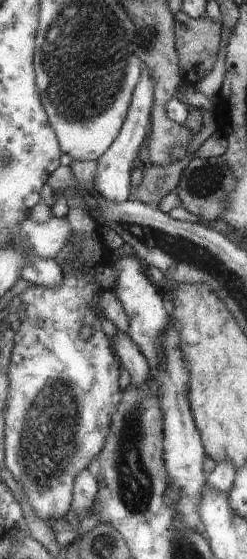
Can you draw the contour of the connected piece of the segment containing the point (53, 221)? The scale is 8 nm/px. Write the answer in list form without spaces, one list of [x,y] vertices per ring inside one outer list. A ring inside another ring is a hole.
[[[29,216],[20,226],[20,236],[29,238],[32,250],[43,259],[54,259],[61,251],[62,245],[65,245],[66,239],[69,239],[71,234],[73,234],[73,230],[66,218],[58,218],[55,216],[43,224],[36,223]]]

